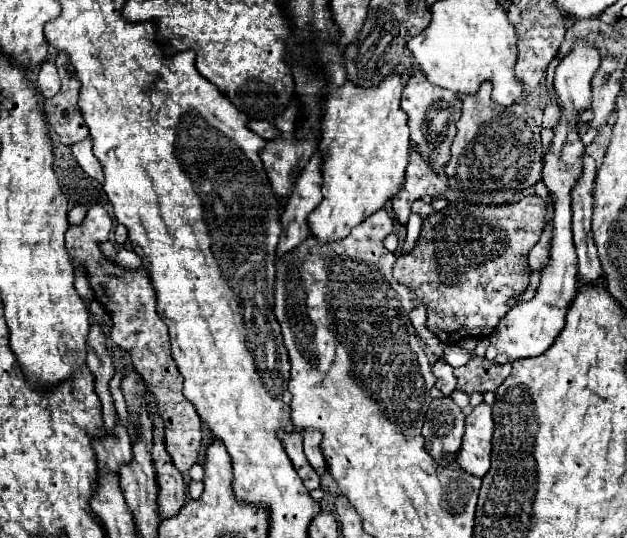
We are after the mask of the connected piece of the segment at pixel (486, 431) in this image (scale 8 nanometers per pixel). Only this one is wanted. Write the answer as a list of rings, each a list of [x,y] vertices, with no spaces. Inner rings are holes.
[[[481,403],[465,419],[463,445],[461,445],[459,453],[455,455],[461,469],[465,469],[467,473],[471,473],[475,477],[485,477],[485,473],[489,471],[491,439],[493,439],[491,407]]]

